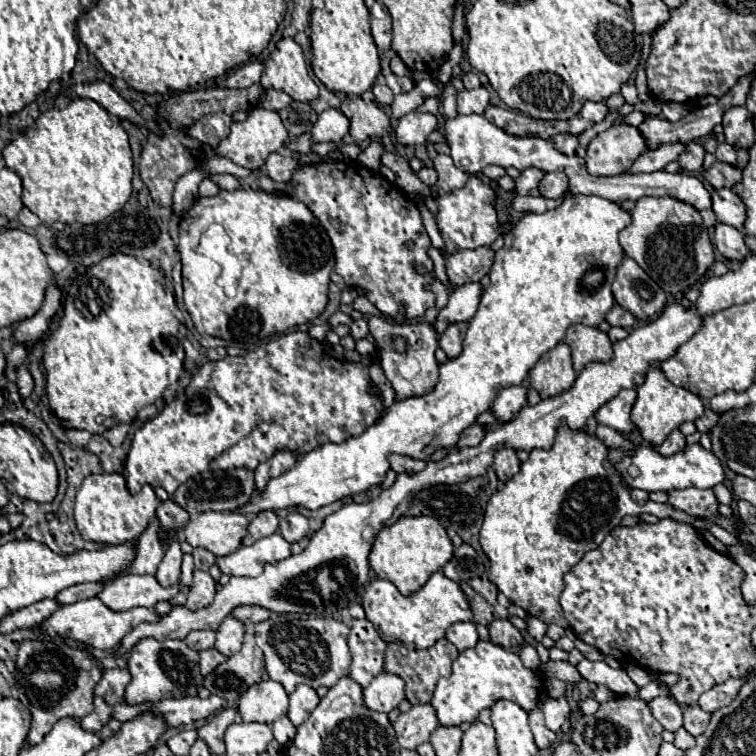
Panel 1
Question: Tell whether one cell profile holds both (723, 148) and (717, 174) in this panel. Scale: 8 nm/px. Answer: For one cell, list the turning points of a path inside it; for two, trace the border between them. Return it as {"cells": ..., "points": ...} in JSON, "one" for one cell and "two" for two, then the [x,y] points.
{"cells":"two","points":[[717,160],[732,165],[736,164]]}

